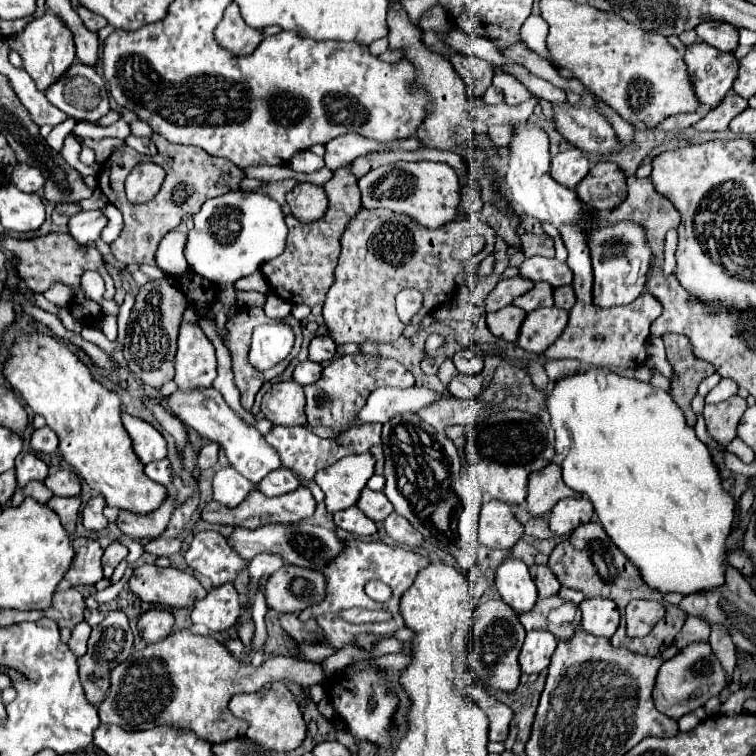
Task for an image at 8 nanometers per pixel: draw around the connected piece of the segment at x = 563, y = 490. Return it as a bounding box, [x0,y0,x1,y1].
[527,463,577,517]

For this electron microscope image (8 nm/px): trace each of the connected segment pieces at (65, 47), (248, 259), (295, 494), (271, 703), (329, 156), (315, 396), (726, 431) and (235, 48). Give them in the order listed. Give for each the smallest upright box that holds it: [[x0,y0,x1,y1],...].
[[7,9,75,91],[185,191,287,337],[201,487,315,527],[229,683,307,753],[325,133,421,171],[303,355,415,427],[703,395,747,445],[215,3,263,55]]

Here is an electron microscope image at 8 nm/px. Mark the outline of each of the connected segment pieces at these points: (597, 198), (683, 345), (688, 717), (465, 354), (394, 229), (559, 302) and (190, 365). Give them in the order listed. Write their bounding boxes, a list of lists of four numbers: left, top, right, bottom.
[[575,161,627,213],[663,333,715,427],[678,706,707,732],[453,349,483,375],[323,209,495,343],[553,285,575,311],[175,323,217,391]]

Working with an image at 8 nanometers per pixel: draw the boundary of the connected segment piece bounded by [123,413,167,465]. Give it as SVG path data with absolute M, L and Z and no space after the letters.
M123 413L123 425L133 441L133 451L141 463L147 465L151 461L165 459L165 455L167 455L165 439L153 425L149 425L147 421L141 421L137 417L131 417L127 413Z

